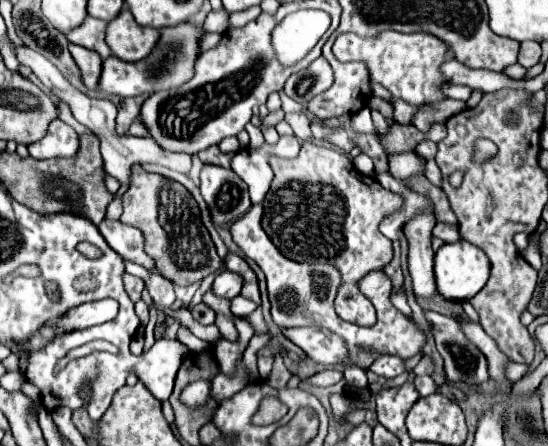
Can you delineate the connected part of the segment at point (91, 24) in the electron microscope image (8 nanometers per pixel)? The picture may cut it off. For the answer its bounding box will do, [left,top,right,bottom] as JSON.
[66,16,112,58]

